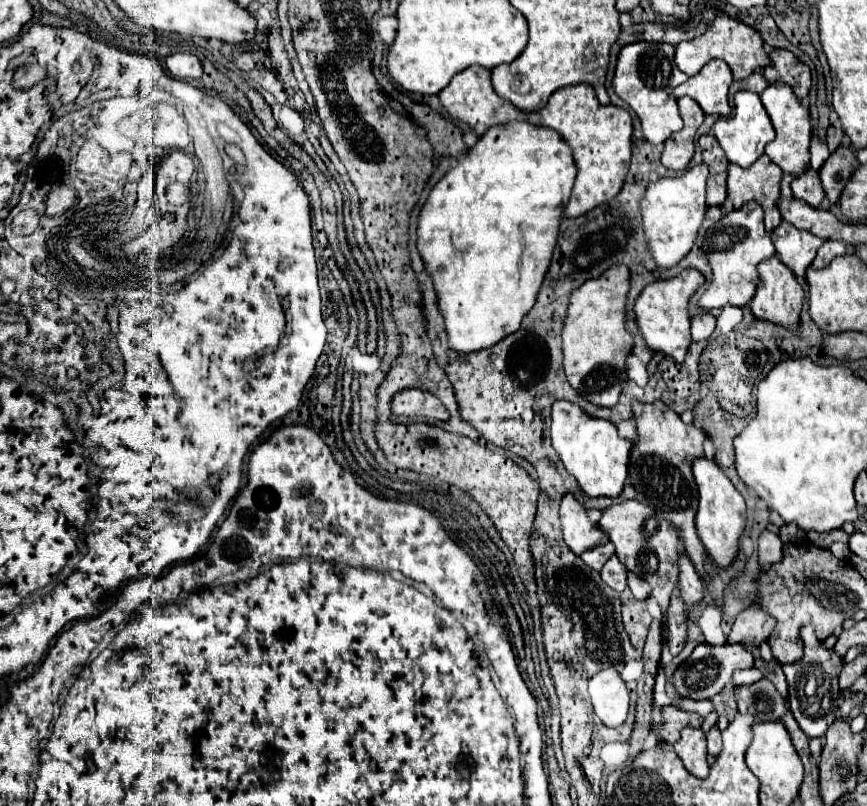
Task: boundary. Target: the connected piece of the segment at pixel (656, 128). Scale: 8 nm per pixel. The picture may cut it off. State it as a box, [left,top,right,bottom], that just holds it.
[612,43,688,145]

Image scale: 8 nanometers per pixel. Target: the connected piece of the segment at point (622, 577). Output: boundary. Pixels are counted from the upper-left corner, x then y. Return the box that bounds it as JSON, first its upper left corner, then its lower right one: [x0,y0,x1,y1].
[600,555,628,593]

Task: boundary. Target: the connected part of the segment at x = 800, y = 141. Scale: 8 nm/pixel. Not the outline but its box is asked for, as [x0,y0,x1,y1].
[760,83,810,197]

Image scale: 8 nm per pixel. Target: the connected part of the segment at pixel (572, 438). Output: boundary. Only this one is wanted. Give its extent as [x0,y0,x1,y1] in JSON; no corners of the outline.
[552,401,632,497]

